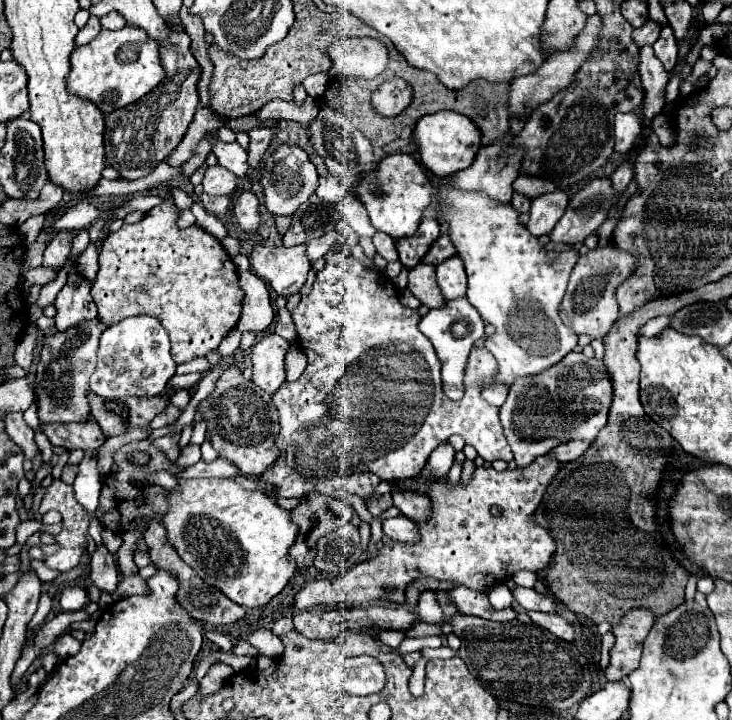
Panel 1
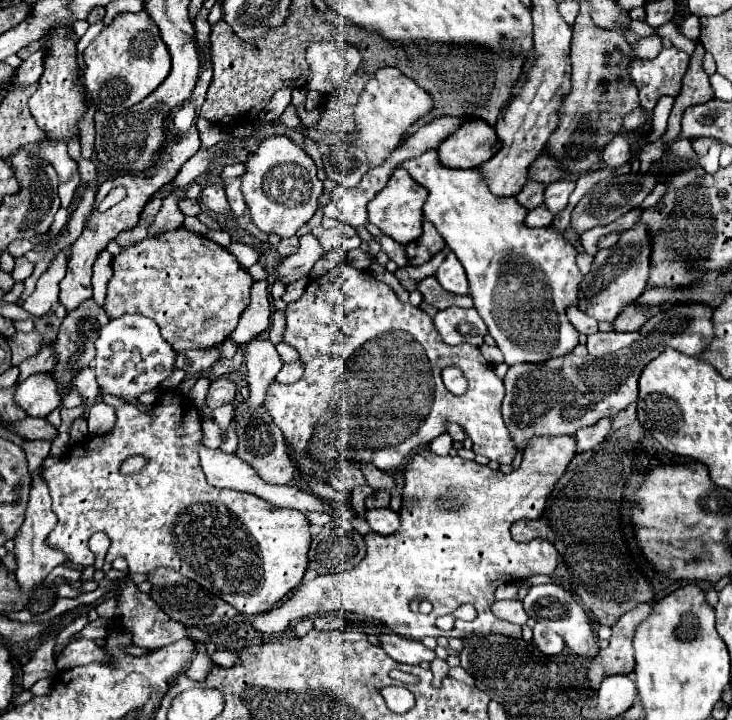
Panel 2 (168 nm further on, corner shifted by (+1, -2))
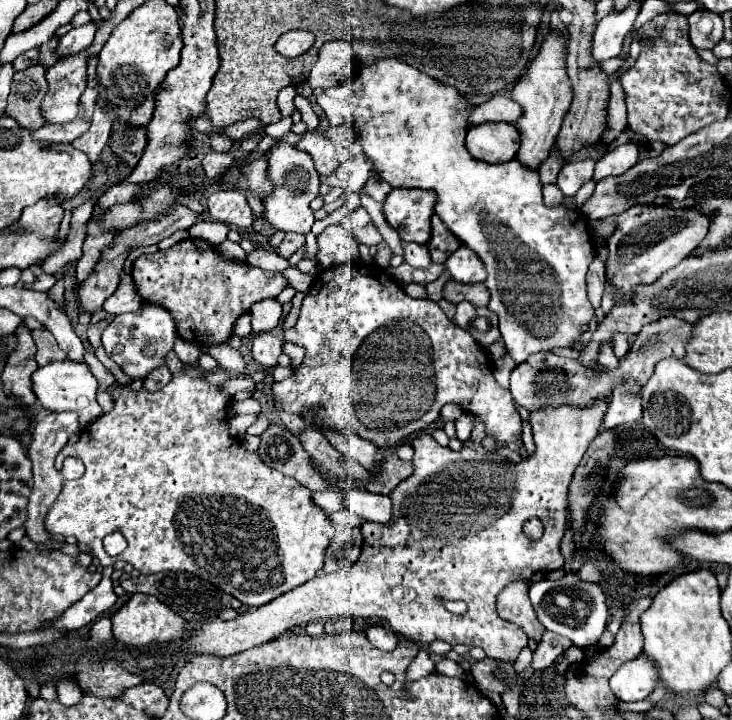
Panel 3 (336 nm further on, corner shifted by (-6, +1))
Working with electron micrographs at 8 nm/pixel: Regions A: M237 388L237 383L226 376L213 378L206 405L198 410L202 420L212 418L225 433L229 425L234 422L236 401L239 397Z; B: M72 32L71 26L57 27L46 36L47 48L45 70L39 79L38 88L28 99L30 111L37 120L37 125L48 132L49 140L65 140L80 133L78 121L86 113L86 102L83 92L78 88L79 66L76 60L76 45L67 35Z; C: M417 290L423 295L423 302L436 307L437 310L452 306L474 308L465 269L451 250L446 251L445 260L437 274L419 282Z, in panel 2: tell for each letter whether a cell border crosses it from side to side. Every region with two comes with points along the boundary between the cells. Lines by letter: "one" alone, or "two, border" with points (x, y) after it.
A: two, border (235, 401), (217, 406), (211, 412), (212, 417)
B: one
C: two, border (434, 275), (435, 279), (447, 290), (468, 294)

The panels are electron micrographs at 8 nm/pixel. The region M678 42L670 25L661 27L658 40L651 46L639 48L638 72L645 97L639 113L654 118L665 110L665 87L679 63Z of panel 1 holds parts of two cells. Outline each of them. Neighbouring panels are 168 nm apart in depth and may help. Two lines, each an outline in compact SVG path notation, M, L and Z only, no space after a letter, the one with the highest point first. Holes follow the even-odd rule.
M670 25L661 27L658 40L651 46L656 57L662 61L667 73L672 73L679 63L679 46Z
M652 46L639 48L638 72L645 93L639 113L642 117L654 118L665 110L665 87L672 73L667 73L662 61L656 57Z

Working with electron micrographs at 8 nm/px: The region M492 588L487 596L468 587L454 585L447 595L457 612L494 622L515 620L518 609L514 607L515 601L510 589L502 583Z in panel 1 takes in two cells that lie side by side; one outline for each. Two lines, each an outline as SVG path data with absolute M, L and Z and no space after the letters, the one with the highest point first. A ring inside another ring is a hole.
M504 584L496 585L492 587L493 589L488 595L490 604L494 609L500 611L515 606L515 601L510 589Z
M454 585L451 590L448 590L447 595L457 612L466 615L494 622L512 621L517 616L518 609L516 607L512 606L498 611L492 607L486 594L472 591L465 586Z

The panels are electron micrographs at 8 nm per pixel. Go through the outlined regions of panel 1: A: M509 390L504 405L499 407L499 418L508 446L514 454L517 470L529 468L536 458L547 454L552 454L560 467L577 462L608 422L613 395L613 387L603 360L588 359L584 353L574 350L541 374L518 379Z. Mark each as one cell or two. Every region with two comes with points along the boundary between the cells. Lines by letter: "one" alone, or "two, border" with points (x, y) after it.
A: two, border (590, 443), (580, 439), (573, 439), (568, 442), (559, 443), (551, 453)

